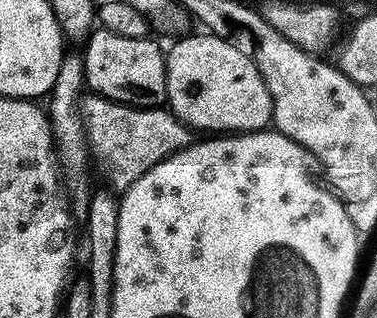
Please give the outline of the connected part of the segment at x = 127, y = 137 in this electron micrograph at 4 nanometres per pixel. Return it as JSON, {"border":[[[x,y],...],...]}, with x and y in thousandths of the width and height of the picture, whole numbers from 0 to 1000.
{"border":[[[239,289],[220,305],[212,343],[247,506],[257,531],[260,522],[271,531],[273,553],[292,569],[289,594],[302,604],[334,597],[371,566],[393,528],[424,516],[509,447],[493,387],[430,333],[332,333]]]}

